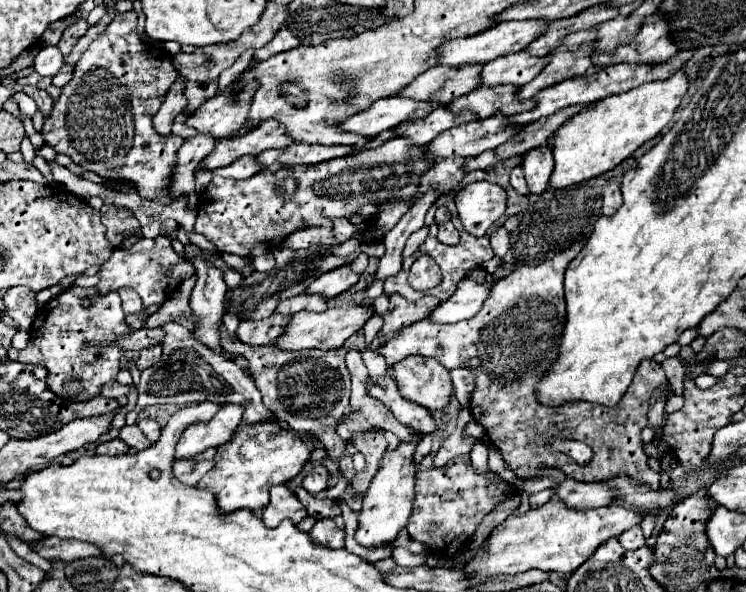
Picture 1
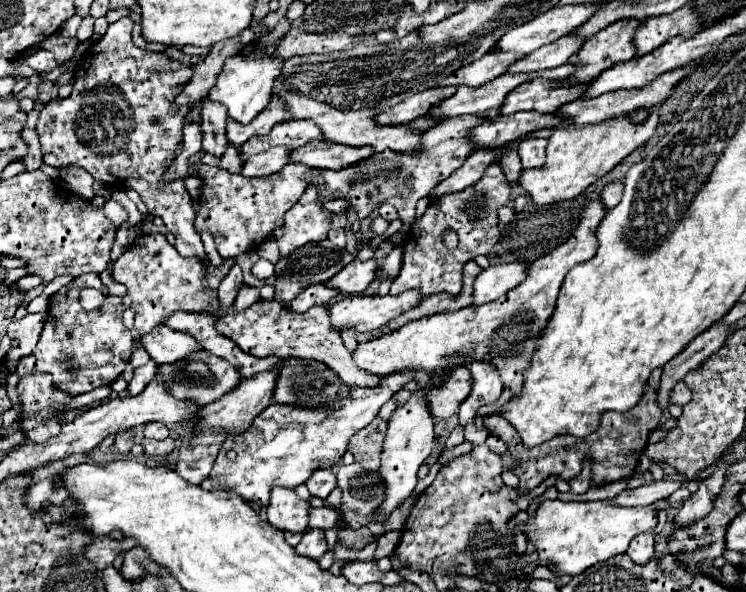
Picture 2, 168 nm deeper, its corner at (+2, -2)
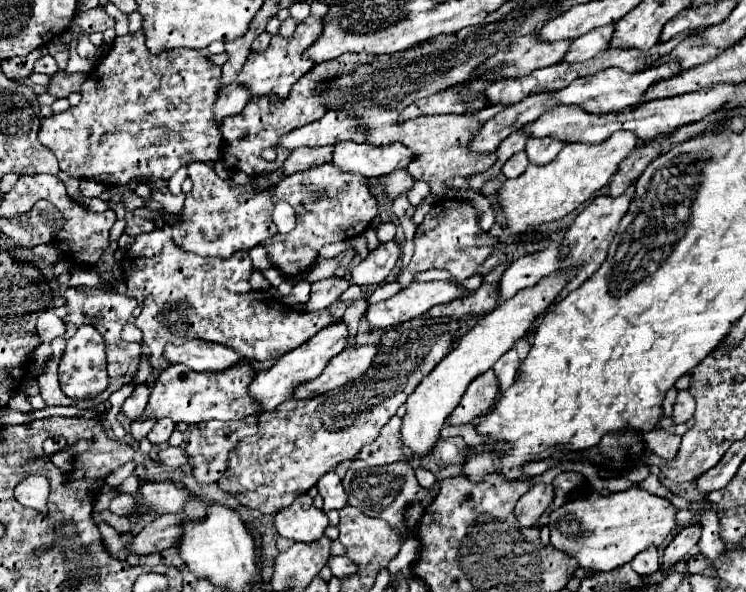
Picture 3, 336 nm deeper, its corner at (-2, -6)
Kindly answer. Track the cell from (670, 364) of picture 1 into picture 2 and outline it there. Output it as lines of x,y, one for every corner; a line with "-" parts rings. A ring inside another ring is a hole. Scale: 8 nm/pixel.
678,382
678,384
672,388
672,392
670,392
670,404
680,404
680,406
684,406
684,404
688,404
690,400
692,400
692,392
686,388
684,382

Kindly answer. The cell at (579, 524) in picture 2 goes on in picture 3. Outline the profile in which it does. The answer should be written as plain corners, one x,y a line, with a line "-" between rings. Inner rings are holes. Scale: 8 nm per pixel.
628,488
610,496
592,494
590,498
572,500
550,512
550,538
552,546
578,560
584,570
610,572
630,562
638,552
648,546
660,546
674,530
676,508
670,500
648,494
640,488

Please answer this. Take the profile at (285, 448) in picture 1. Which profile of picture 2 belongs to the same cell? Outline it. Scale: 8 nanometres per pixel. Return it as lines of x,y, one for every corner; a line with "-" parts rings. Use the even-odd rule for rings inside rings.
392,372
382,376
380,384
374,388
342,386
332,404
322,404
318,408
298,408
274,402
254,420
246,432
232,434
224,440
214,462
218,472
212,470
210,478
218,480
220,486
236,492
250,504
268,506
272,488
296,488
304,484
314,470
338,464
346,452
348,440
366,428
376,418
382,404
386,404
410,380
412,374

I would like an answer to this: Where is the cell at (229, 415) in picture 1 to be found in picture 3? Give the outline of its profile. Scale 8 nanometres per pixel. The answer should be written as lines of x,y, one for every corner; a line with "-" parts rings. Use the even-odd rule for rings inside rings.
338,322
338,324
332,324
330,328
324,328
314,338
310,338
306,344
294,348
294,352
286,352
286,356
282,356
282,360
278,360
274,366
260,370
248,386
250,398
260,406
260,412
274,410
278,404
286,402
288,398
294,398
294,390
300,384
314,380
324,370
328,360
334,358
336,354
340,354
346,346
348,346
348,330
346,330
344,322

